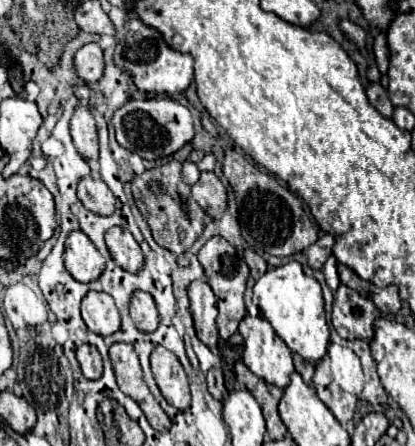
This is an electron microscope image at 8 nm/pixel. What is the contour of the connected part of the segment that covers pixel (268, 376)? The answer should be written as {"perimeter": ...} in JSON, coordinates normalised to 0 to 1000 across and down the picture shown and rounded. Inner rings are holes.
{"perimeter":[[[593,706],[578,724],[578,751],[593,751],[583,794],[588,818],[646,863],[684,872],[708,836],[704,787],[660,751],[651,724],[631,711]]]}

